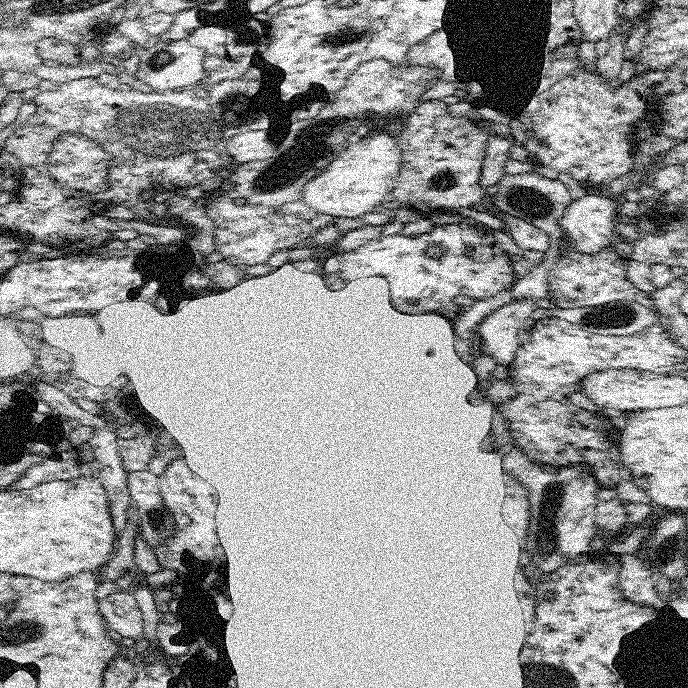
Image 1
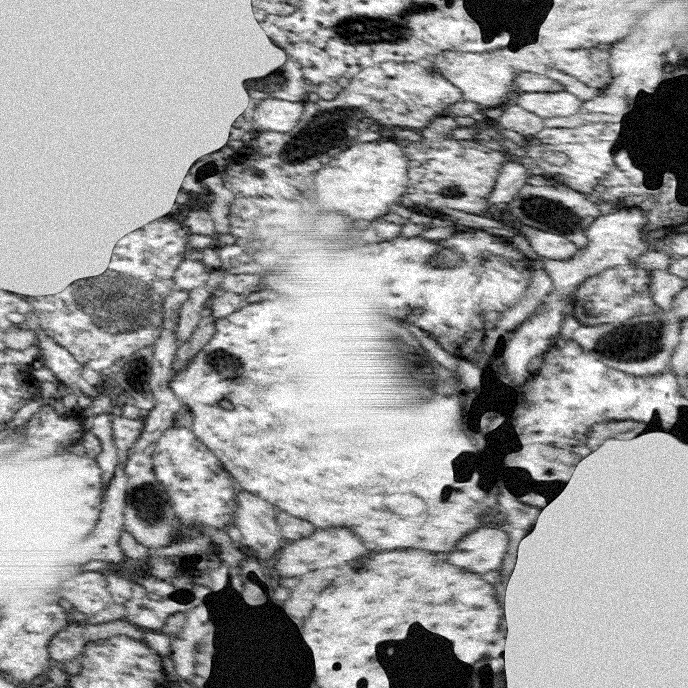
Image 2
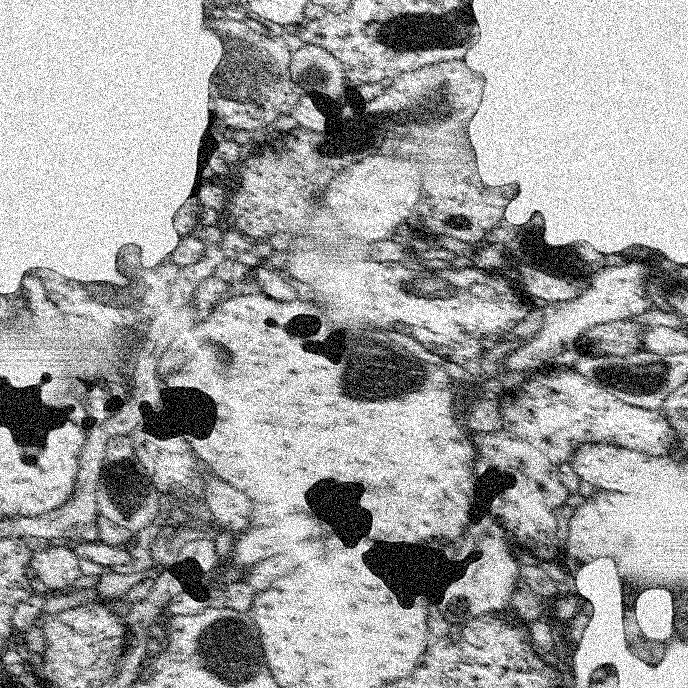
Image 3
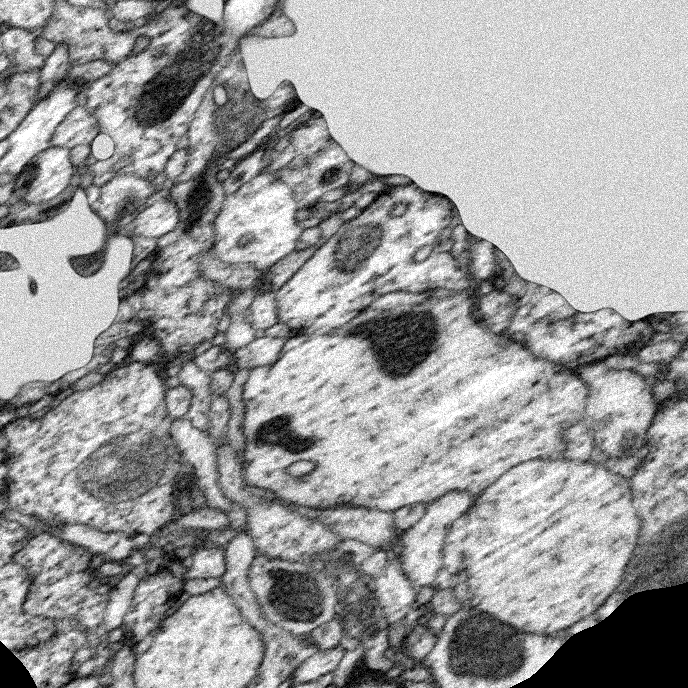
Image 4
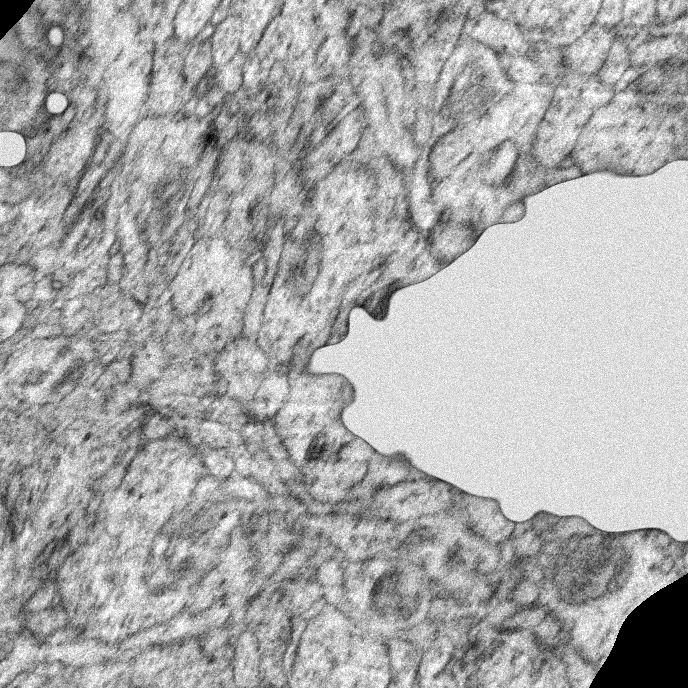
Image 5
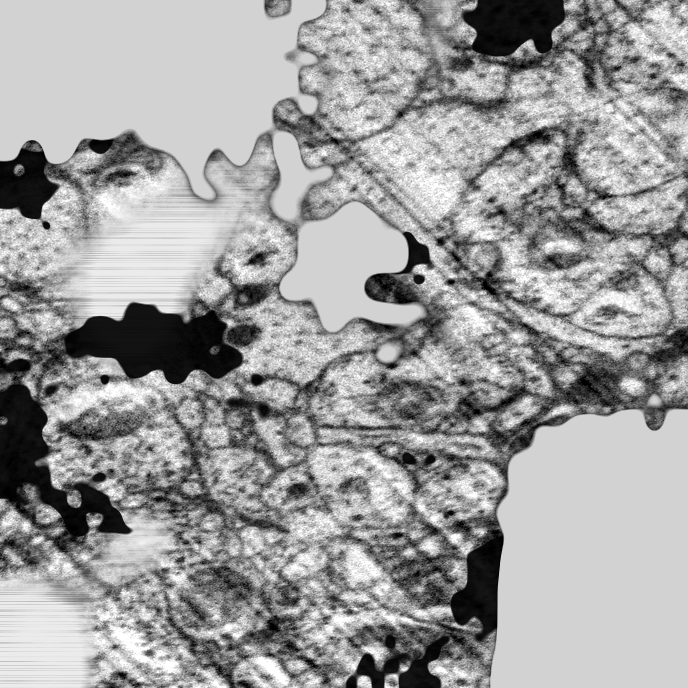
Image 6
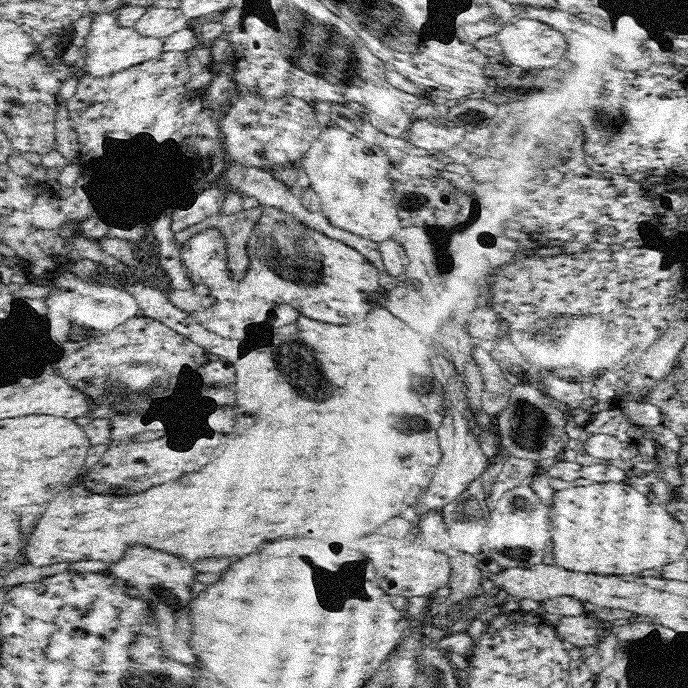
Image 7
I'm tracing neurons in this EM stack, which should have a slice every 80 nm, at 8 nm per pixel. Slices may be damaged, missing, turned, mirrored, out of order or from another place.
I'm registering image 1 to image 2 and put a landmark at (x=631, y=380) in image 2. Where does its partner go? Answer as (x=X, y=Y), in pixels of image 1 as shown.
(x=618, y=341)

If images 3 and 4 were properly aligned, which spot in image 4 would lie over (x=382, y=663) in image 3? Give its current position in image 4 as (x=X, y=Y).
(x=618, y=531)

